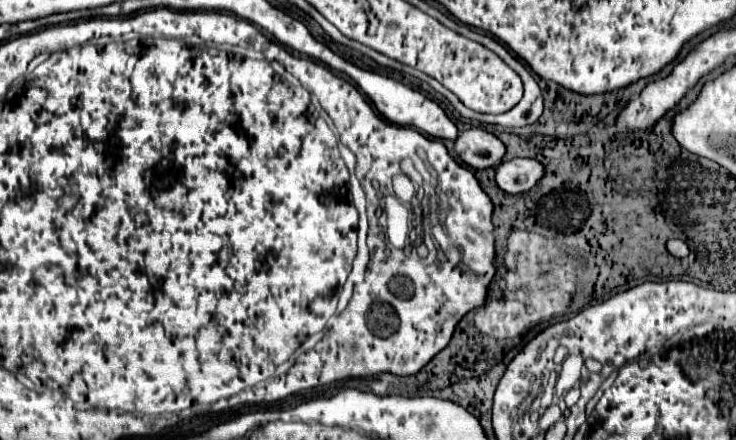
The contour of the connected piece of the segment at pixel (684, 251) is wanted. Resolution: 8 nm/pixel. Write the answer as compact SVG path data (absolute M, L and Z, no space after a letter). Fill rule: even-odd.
M671 239L667 241L667 251L673 255L673 257L687 257L689 255L689 247L685 241L681 239Z

